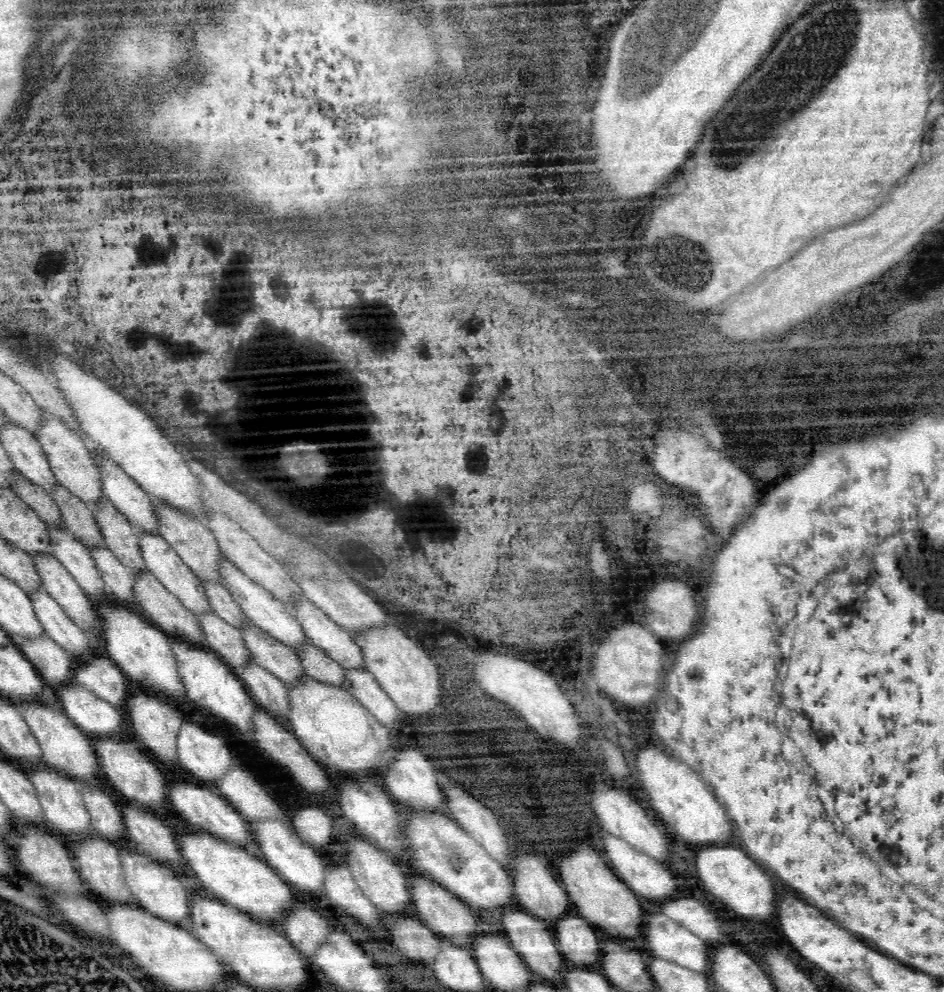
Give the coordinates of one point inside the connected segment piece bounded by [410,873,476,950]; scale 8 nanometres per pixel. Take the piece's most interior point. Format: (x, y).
(447, 916)

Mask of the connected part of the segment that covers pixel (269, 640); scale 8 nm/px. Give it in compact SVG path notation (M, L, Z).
M245 619L241 630L244 645L256 664L274 674L284 683L296 683L301 676L306 676L304 667L292 647L288 647L276 638L264 633L256 624Z

